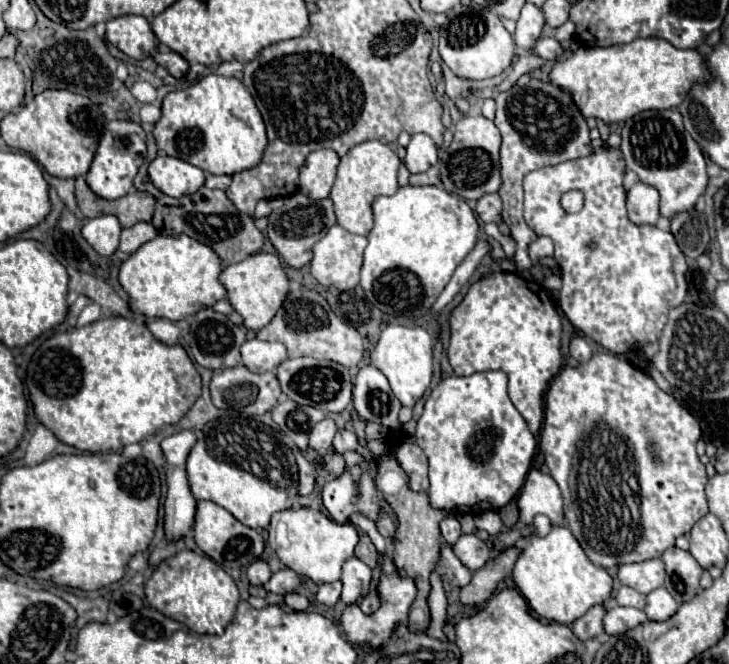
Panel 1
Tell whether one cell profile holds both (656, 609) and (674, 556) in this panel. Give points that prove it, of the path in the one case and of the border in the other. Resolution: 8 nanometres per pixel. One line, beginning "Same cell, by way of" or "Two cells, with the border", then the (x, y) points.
Two cells, with the border (664, 587), (671, 593), (671, 596), (673, 596), (673, 598), (677, 601), (677, 604), (679, 605)

